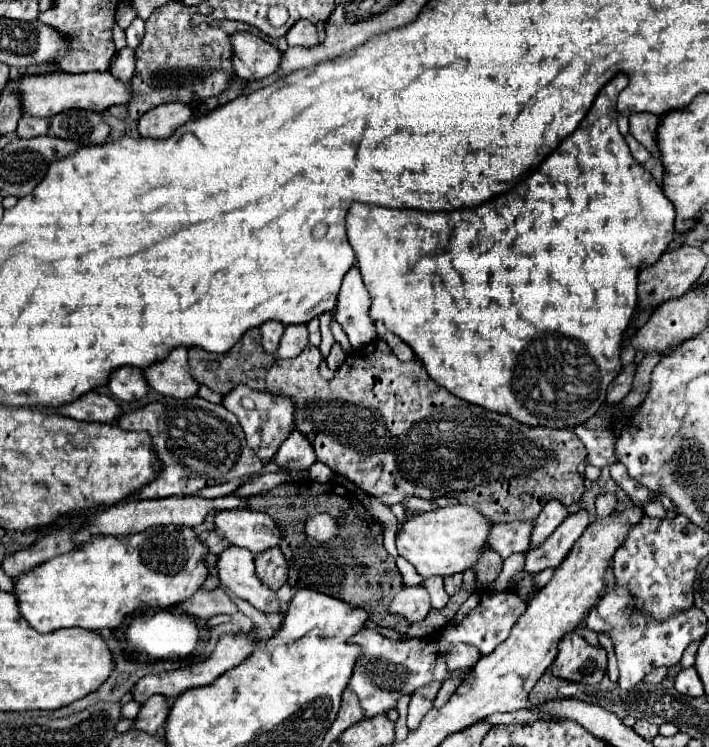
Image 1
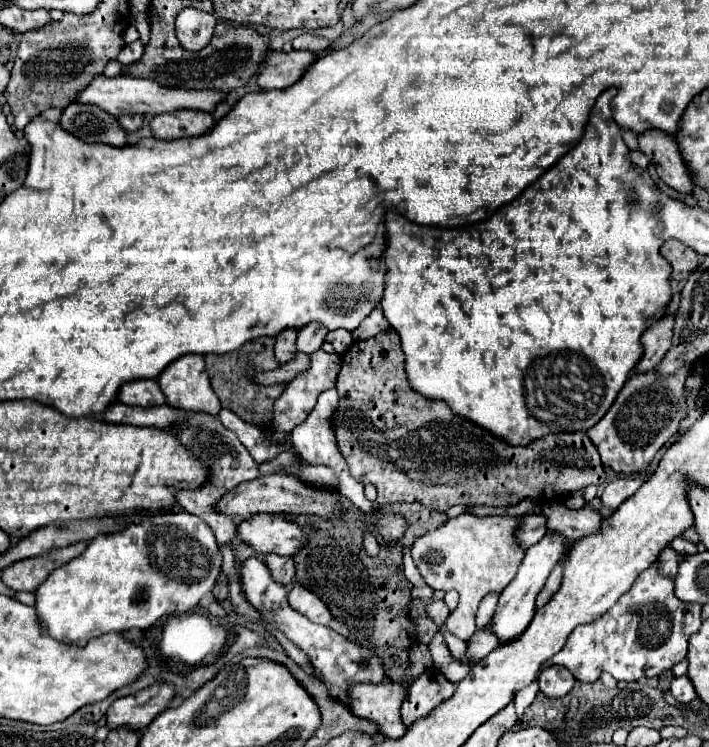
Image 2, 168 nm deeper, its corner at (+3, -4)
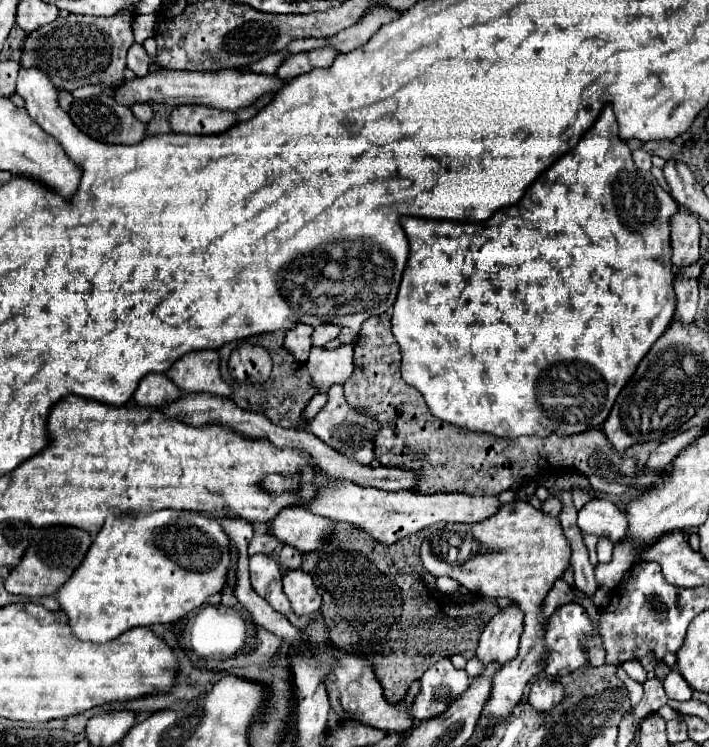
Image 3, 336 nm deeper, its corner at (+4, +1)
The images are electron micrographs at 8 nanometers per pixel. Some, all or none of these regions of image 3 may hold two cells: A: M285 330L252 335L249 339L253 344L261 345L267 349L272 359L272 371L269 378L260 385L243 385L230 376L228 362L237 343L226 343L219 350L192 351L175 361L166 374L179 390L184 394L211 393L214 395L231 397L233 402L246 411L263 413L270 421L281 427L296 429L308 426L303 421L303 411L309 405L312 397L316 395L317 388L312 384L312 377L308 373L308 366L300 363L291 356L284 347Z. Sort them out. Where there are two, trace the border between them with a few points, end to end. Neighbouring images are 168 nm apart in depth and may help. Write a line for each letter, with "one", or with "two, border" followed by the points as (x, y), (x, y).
A: two, border (218, 350), (219, 371), (221, 376), (232, 386), (231, 396)

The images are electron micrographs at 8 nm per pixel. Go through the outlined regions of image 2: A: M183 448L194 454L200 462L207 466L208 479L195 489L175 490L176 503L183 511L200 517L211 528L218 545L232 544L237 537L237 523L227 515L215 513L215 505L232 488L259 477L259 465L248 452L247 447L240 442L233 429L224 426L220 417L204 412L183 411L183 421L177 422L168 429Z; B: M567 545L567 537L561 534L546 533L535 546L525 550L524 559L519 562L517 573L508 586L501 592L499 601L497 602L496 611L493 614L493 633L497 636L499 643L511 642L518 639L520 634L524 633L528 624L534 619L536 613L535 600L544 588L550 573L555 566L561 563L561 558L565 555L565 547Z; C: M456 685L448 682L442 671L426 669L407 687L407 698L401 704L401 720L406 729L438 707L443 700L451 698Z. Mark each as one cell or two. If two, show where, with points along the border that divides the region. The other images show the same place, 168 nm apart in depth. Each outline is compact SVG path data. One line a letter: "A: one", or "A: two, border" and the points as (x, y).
A: one
B: one
C: one

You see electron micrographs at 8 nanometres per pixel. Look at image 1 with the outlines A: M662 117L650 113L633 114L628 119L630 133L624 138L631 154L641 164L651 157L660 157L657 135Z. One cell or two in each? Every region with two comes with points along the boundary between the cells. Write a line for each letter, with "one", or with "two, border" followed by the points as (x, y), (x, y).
A: two, border (629, 133), (641, 144), (652, 155)

